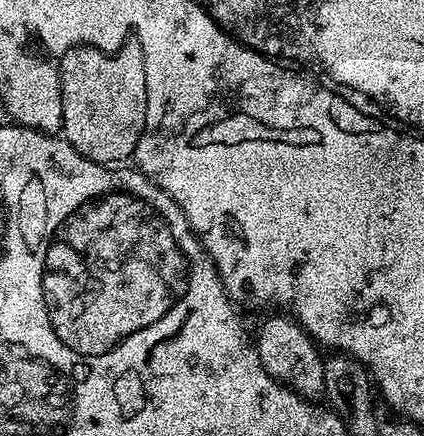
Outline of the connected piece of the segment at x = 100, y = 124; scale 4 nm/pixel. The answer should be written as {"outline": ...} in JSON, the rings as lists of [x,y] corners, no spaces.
{"outline":[[[130,31],[121,38],[118,47],[95,46],[85,41],[71,45],[60,60],[60,90],[62,119],[60,127],[64,140],[70,142],[88,161],[109,167],[119,166],[135,154],[138,139],[146,127],[146,67],[138,33]]]}

